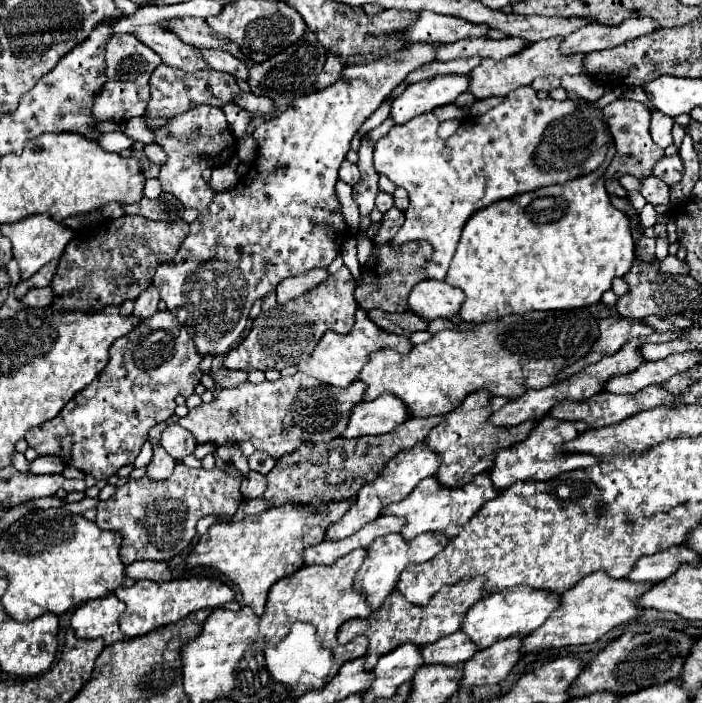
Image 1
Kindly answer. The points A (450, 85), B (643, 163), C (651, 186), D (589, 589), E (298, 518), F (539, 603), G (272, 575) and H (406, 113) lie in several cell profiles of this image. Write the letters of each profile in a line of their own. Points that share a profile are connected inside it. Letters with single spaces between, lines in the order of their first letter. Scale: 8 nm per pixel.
A H
B
C
D
E G
F

